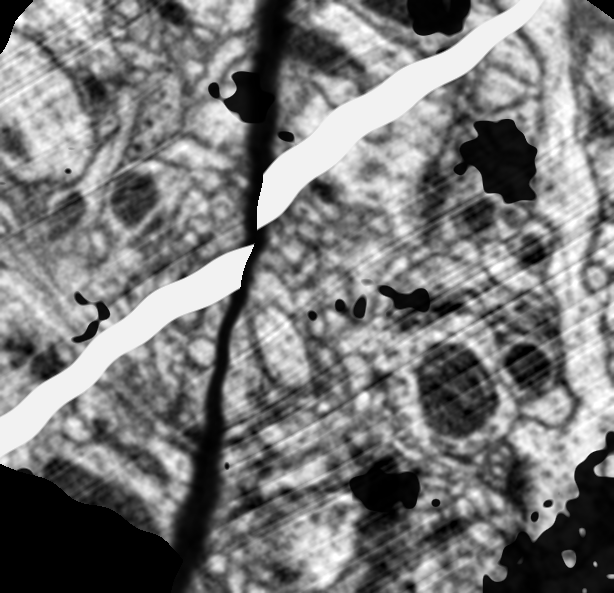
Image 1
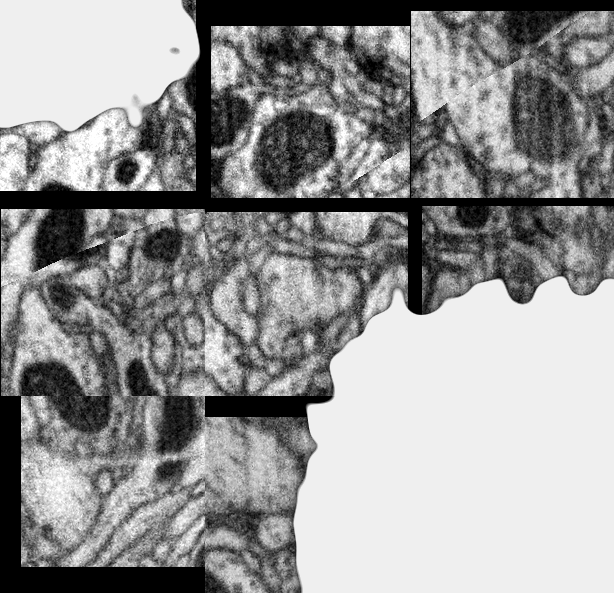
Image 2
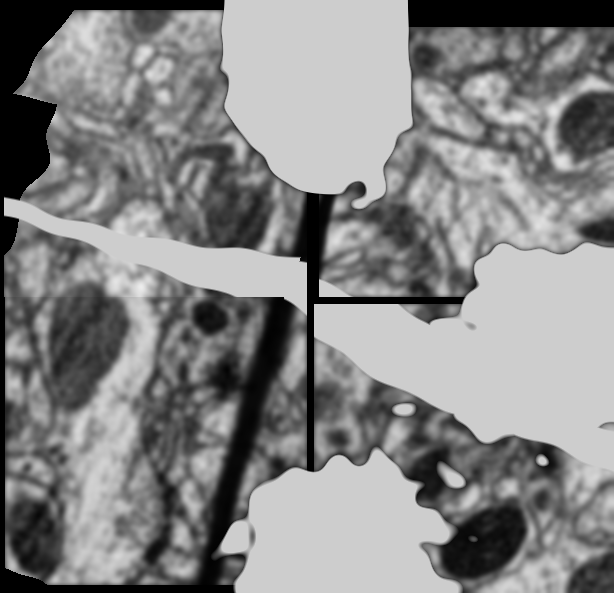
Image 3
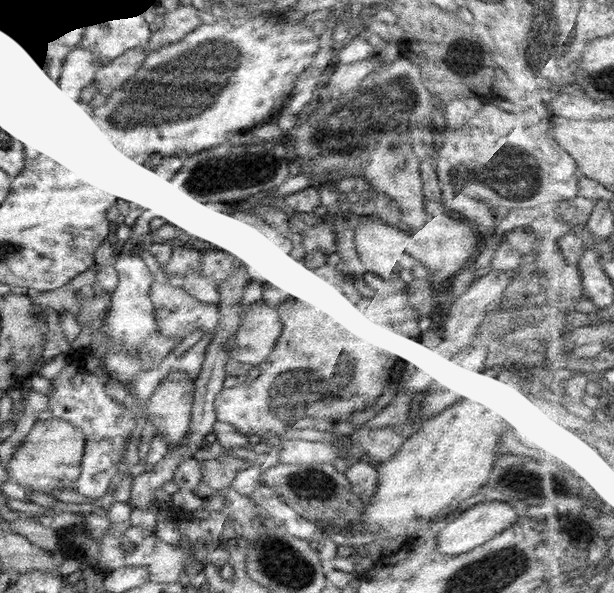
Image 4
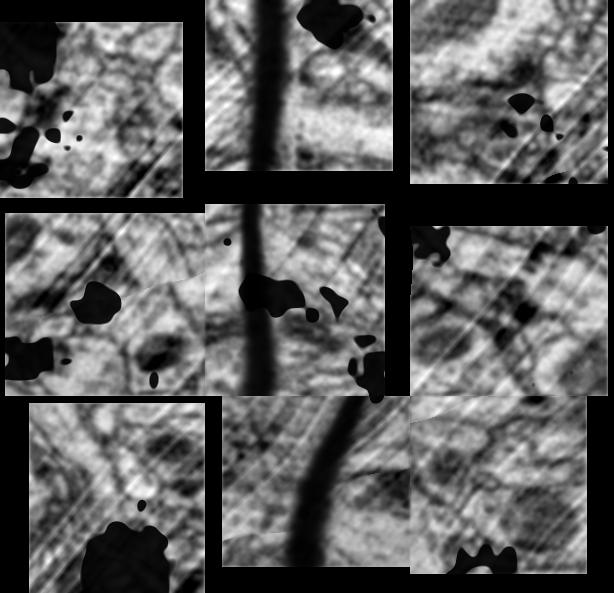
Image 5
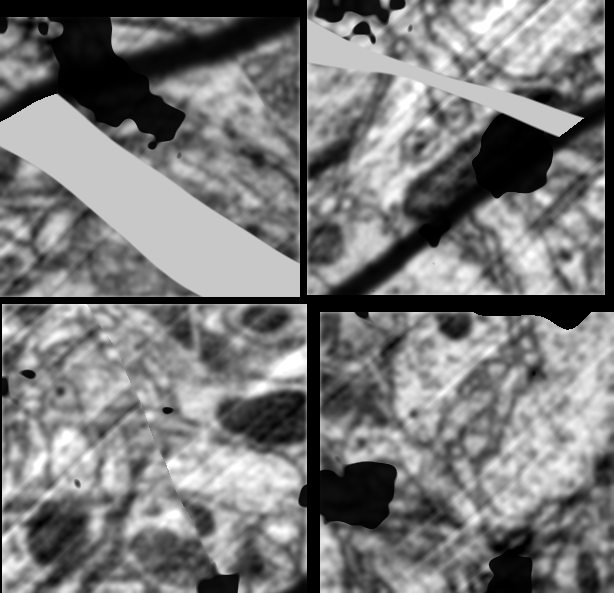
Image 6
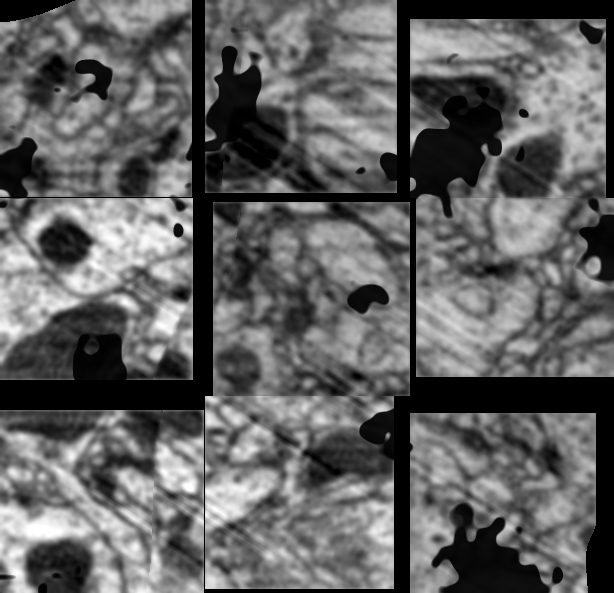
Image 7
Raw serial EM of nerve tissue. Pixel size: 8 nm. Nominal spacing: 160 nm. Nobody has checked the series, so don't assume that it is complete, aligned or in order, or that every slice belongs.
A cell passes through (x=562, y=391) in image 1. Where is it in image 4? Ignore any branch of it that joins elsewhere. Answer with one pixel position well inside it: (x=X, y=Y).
(x=49, y=461)

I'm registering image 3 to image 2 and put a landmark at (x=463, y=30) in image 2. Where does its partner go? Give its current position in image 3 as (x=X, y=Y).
(x=64, y=457)

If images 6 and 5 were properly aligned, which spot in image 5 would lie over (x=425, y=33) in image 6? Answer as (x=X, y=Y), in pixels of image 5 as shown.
(x=144, y=219)

